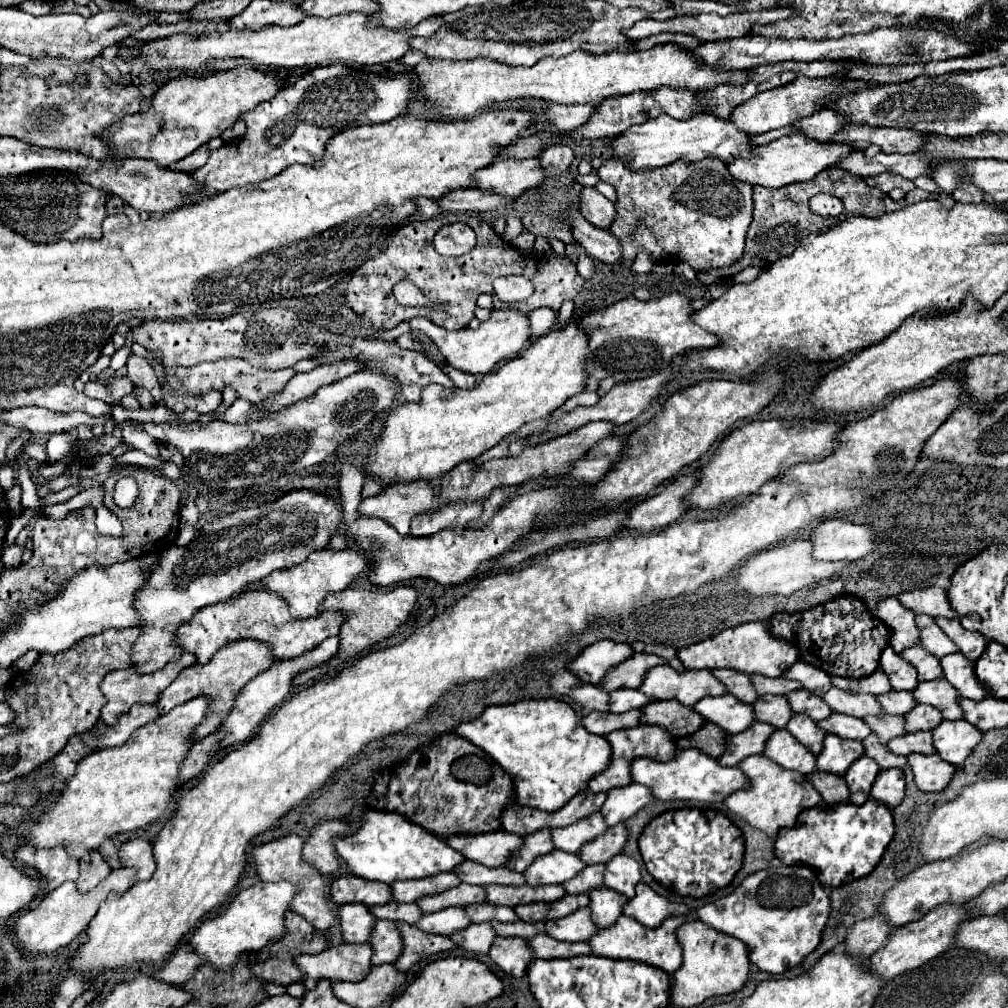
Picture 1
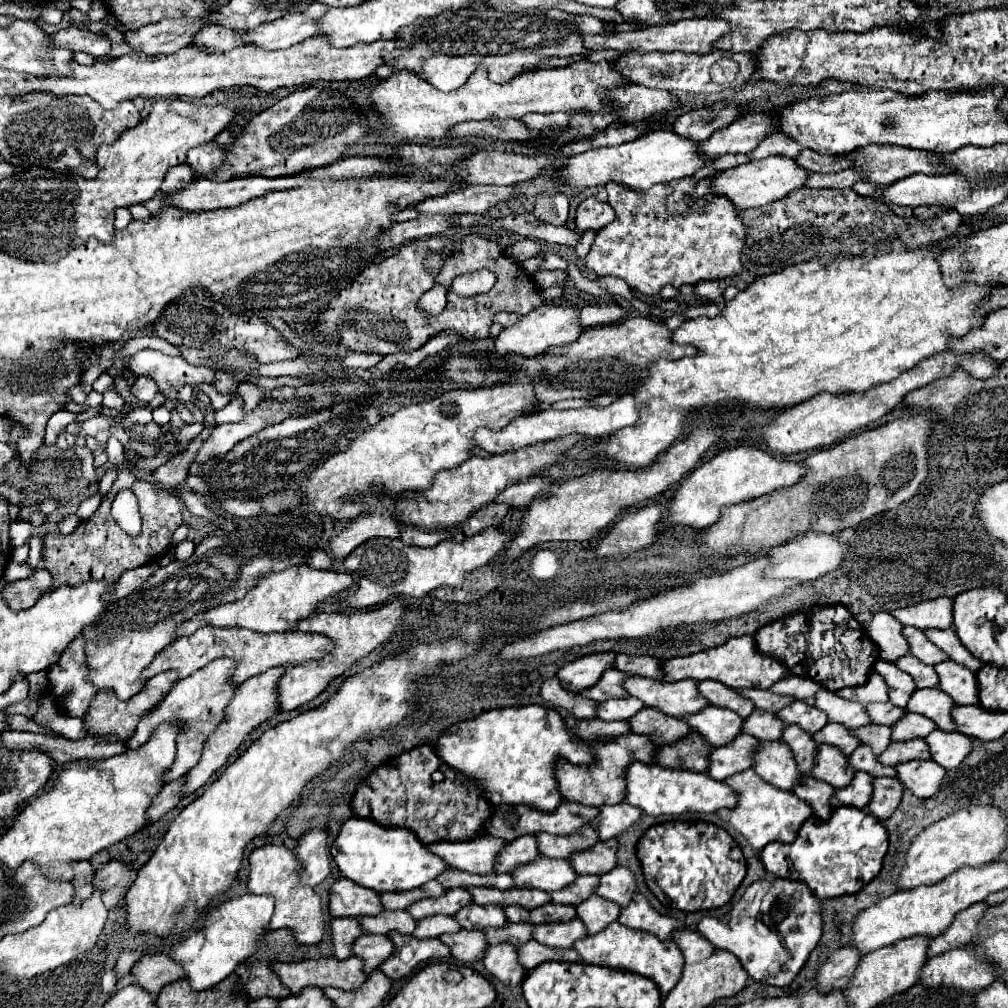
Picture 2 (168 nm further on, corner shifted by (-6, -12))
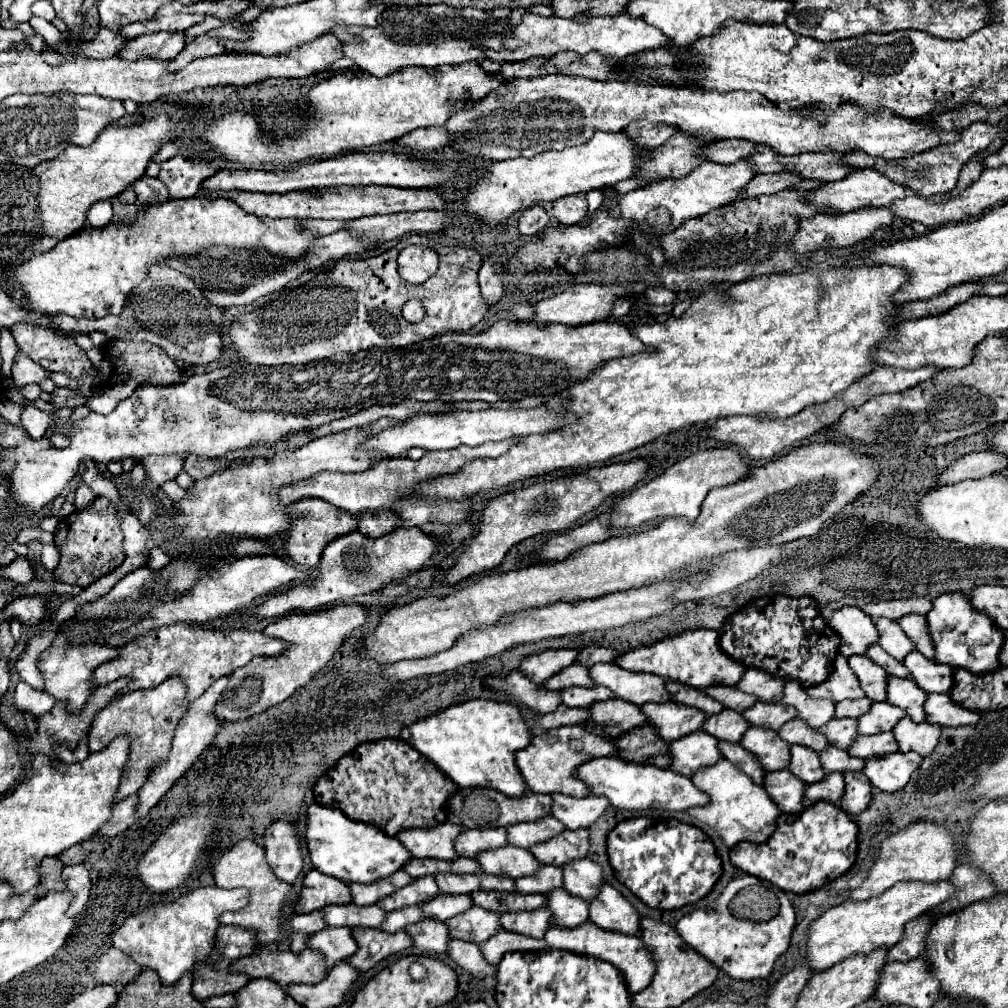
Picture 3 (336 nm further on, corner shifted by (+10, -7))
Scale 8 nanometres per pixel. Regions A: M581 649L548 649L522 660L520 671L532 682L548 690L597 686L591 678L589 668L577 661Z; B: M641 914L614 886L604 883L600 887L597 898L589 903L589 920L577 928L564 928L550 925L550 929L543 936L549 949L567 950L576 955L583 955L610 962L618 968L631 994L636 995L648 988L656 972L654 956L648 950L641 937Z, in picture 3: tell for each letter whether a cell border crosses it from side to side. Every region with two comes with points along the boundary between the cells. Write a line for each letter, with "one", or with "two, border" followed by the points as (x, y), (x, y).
A: two, border (577, 661), (557, 671), (542, 684)
B: two, border (589, 920), (604, 929), (640, 935)

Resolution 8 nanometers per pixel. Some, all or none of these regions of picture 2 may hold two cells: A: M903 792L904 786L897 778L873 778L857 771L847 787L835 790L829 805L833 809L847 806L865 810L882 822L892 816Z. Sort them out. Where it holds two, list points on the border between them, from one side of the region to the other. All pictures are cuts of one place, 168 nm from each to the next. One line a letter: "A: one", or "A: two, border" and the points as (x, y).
A: two, border (873, 778), (871, 796), (866, 805), (866, 810)

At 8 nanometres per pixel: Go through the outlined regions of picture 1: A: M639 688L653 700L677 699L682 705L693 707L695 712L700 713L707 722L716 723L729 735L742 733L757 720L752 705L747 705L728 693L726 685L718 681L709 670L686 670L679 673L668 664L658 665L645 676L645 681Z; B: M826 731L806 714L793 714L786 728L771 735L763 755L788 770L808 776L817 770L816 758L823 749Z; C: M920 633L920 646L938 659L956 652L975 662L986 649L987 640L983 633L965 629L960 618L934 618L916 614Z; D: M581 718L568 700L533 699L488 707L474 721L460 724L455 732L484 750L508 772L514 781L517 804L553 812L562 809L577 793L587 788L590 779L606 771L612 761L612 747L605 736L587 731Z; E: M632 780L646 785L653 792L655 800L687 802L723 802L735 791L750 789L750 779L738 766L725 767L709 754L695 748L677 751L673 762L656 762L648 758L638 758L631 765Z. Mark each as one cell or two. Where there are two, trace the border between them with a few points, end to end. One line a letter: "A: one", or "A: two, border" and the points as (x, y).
A: two, border (727, 693), (705, 696), (692, 706)
B: two, border (787, 728), (799, 742), (816, 756)
C: two, border (935, 618), (934, 621), (937, 626), (957, 646), (959, 651)
D: one
E: one

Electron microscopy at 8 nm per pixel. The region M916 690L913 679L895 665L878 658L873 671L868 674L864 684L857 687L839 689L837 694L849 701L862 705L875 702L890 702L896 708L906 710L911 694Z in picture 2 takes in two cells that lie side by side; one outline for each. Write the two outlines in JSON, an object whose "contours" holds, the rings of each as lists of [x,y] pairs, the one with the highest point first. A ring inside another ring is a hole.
{"contours":[[[[878,658],[873,665],[873,670],[884,679],[889,693],[889,702],[896,708],[906,710],[911,694],[916,690],[913,679],[905,671],[895,665]]],[[[874,670],[868,674],[864,684],[857,687],[847,687],[837,691],[840,697],[849,701],[857,701],[862,705],[875,702],[889,702],[889,693],[884,679]]]]}

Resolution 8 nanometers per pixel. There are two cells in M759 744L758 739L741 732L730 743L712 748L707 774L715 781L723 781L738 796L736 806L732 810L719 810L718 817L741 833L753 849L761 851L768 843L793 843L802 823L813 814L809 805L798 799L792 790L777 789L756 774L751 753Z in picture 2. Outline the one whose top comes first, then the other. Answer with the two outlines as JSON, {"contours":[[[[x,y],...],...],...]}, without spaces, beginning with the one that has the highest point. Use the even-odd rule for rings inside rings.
{"contours":[[[[741,732],[730,743],[712,748],[709,755],[708,777],[715,781],[724,781],[736,773],[753,768],[751,753],[759,744],[758,739]]],[[[754,768],[736,773],[724,779],[723,782],[736,793],[738,802],[732,810],[719,810],[718,817],[732,826],[737,833],[741,833],[745,841],[758,851],[772,842],[793,843],[802,823],[813,816],[809,805],[798,799],[792,790],[784,791],[766,783],[756,774]]]]}

